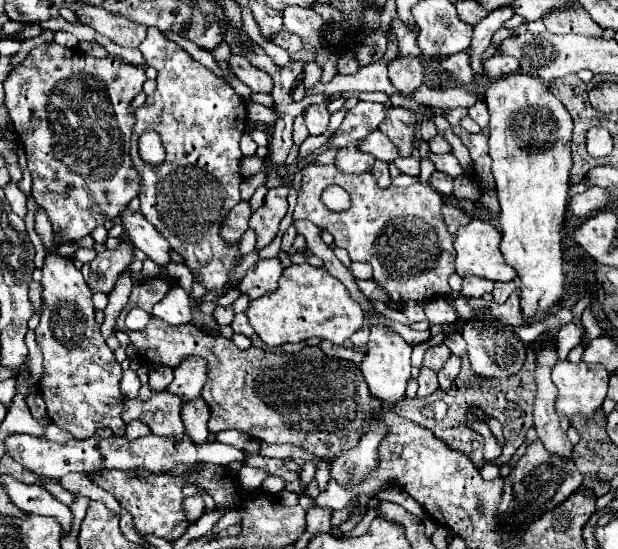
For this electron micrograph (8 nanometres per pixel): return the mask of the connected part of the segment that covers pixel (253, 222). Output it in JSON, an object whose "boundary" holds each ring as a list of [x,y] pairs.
{"boundary":[[[285,185],[269,189],[263,205],[257,211],[253,211],[253,215],[249,219],[249,229],[253,229],[257,235],[255,251],[267,247],[273,241],[273,237],[277,235],[279,223],[287,213],[287,193],[289,193],[289,189]]]}

